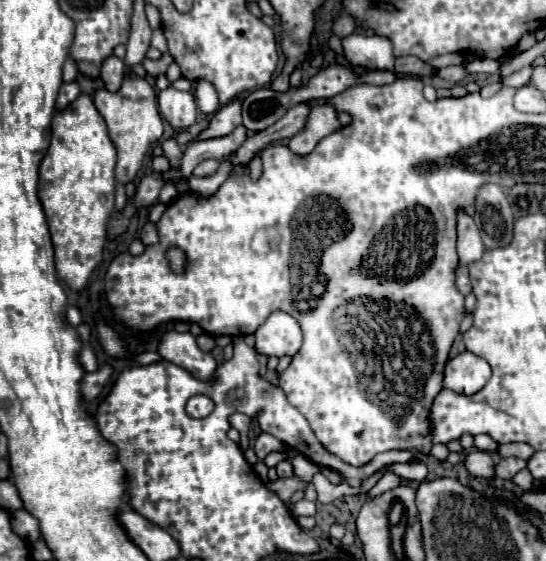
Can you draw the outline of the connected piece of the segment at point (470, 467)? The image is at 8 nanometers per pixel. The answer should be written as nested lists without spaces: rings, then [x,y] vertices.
[[[473,449],[465,459],[465,469],[475,477],[483,477],[483,479],[495,477],[495,463],[487,451]]]

